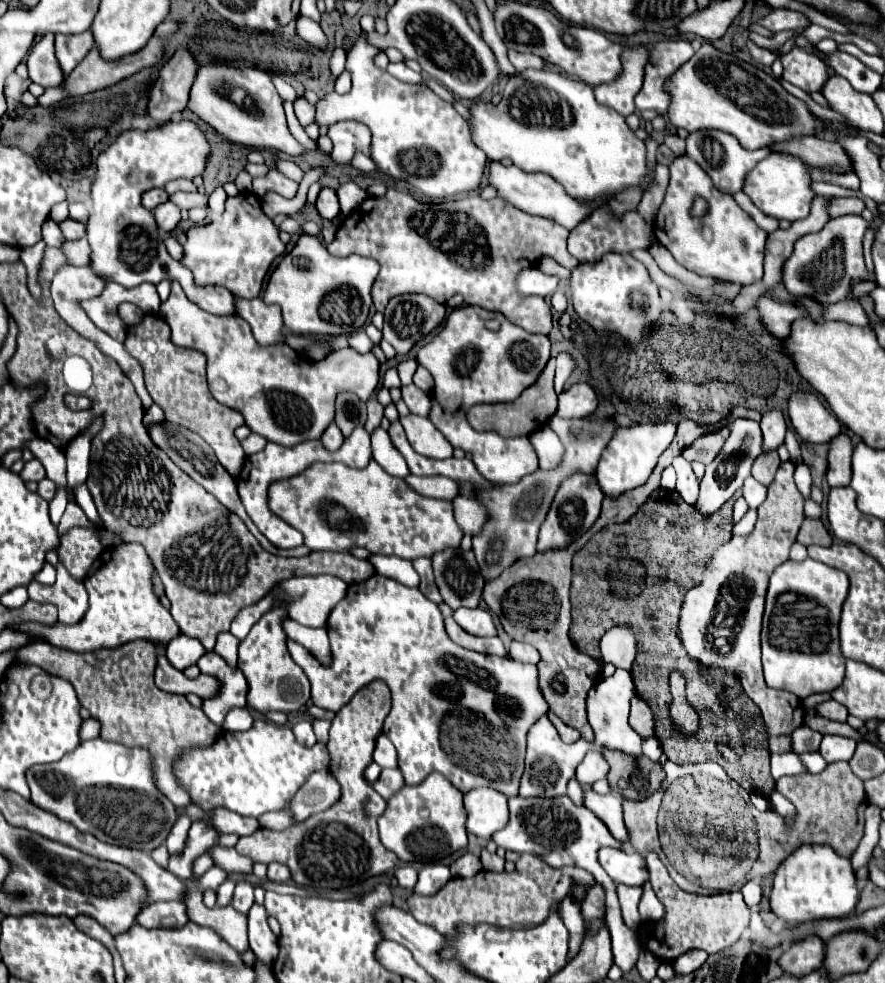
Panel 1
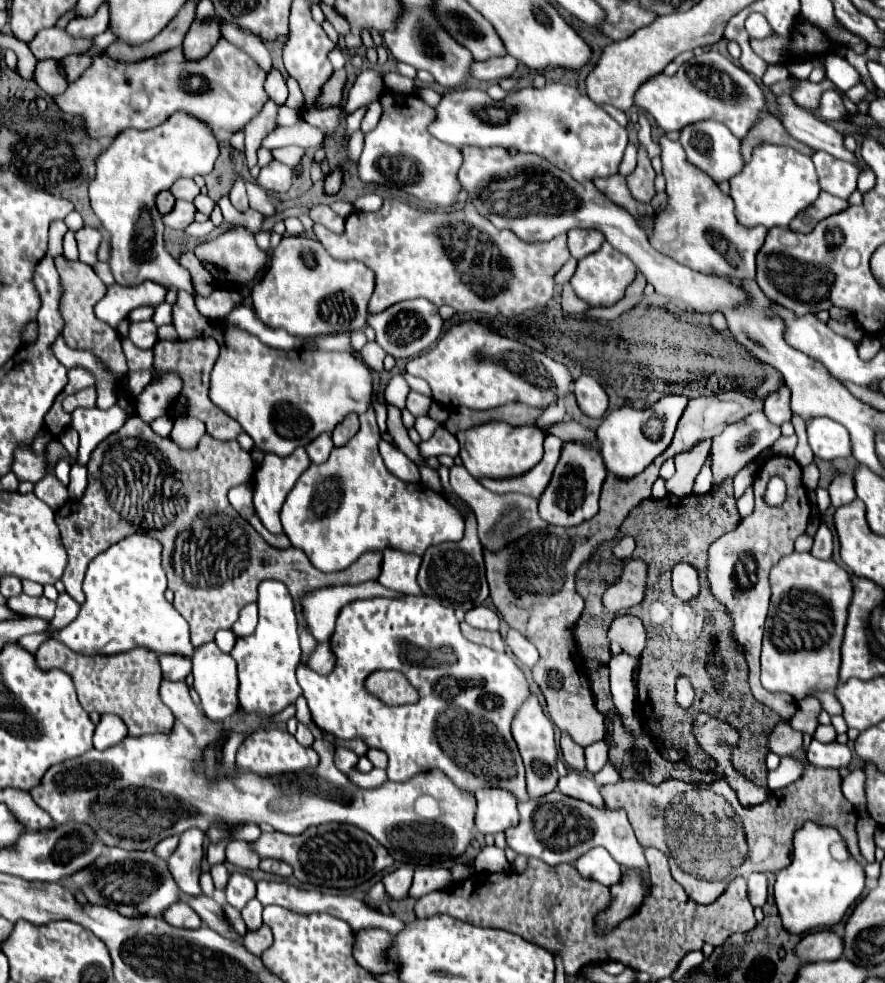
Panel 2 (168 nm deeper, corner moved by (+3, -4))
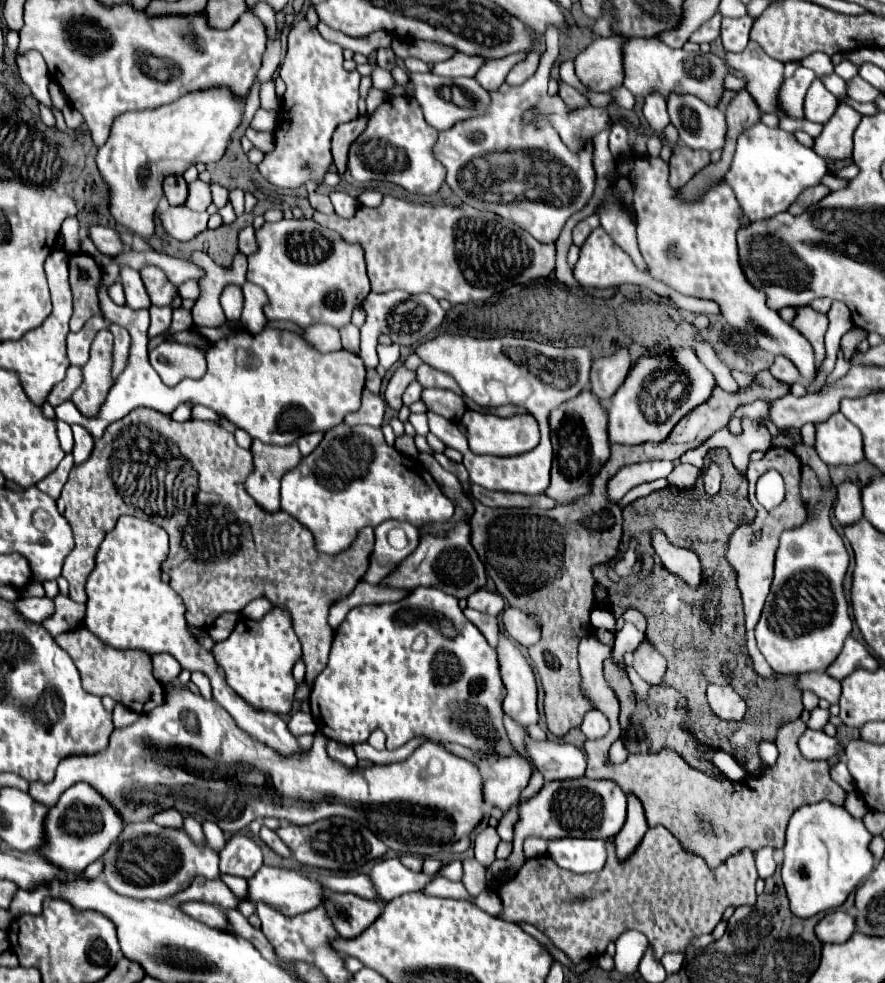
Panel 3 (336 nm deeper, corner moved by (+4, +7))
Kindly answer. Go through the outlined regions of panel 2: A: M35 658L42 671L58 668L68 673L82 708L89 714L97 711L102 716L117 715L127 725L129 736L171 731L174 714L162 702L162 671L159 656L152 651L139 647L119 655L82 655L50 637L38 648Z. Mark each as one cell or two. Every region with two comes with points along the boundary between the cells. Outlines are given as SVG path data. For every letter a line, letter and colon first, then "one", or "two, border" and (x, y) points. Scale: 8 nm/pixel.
A: one

